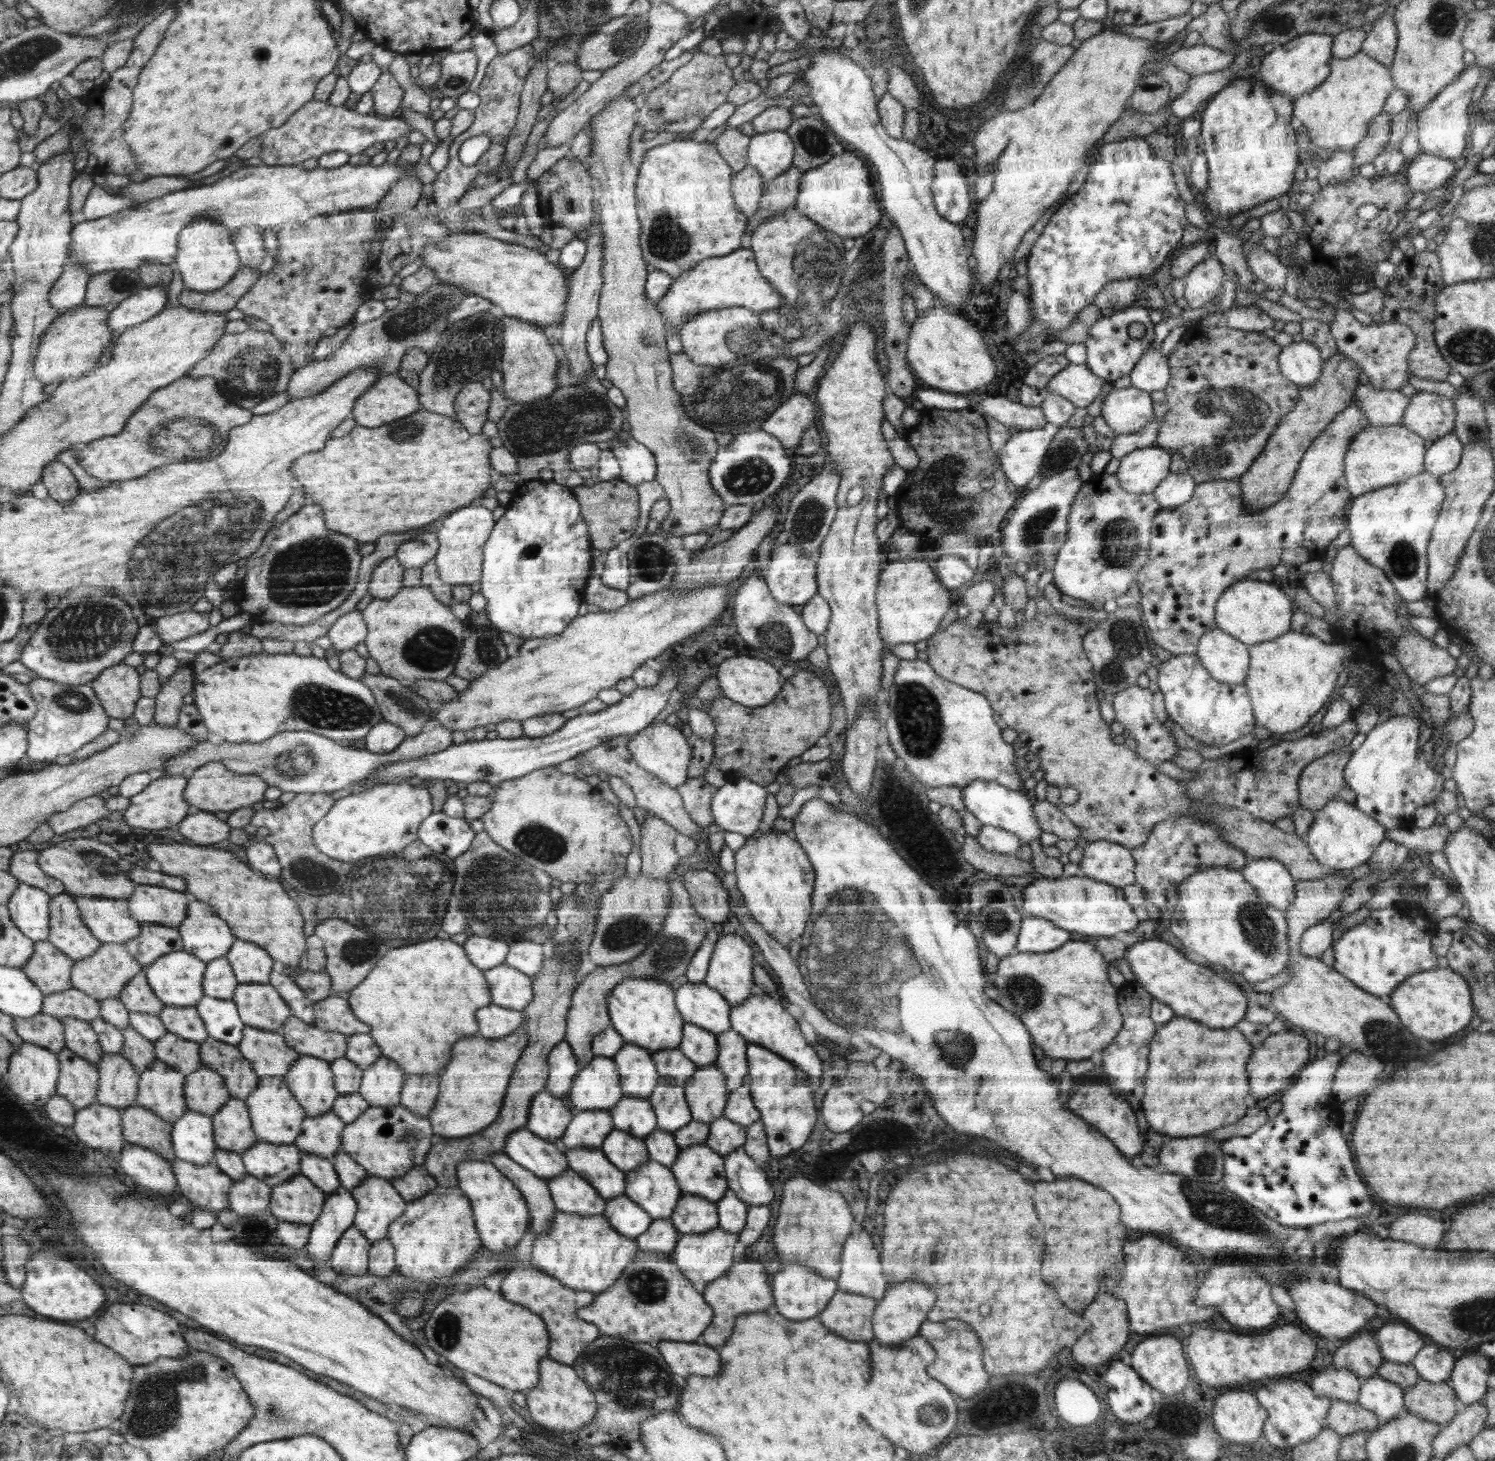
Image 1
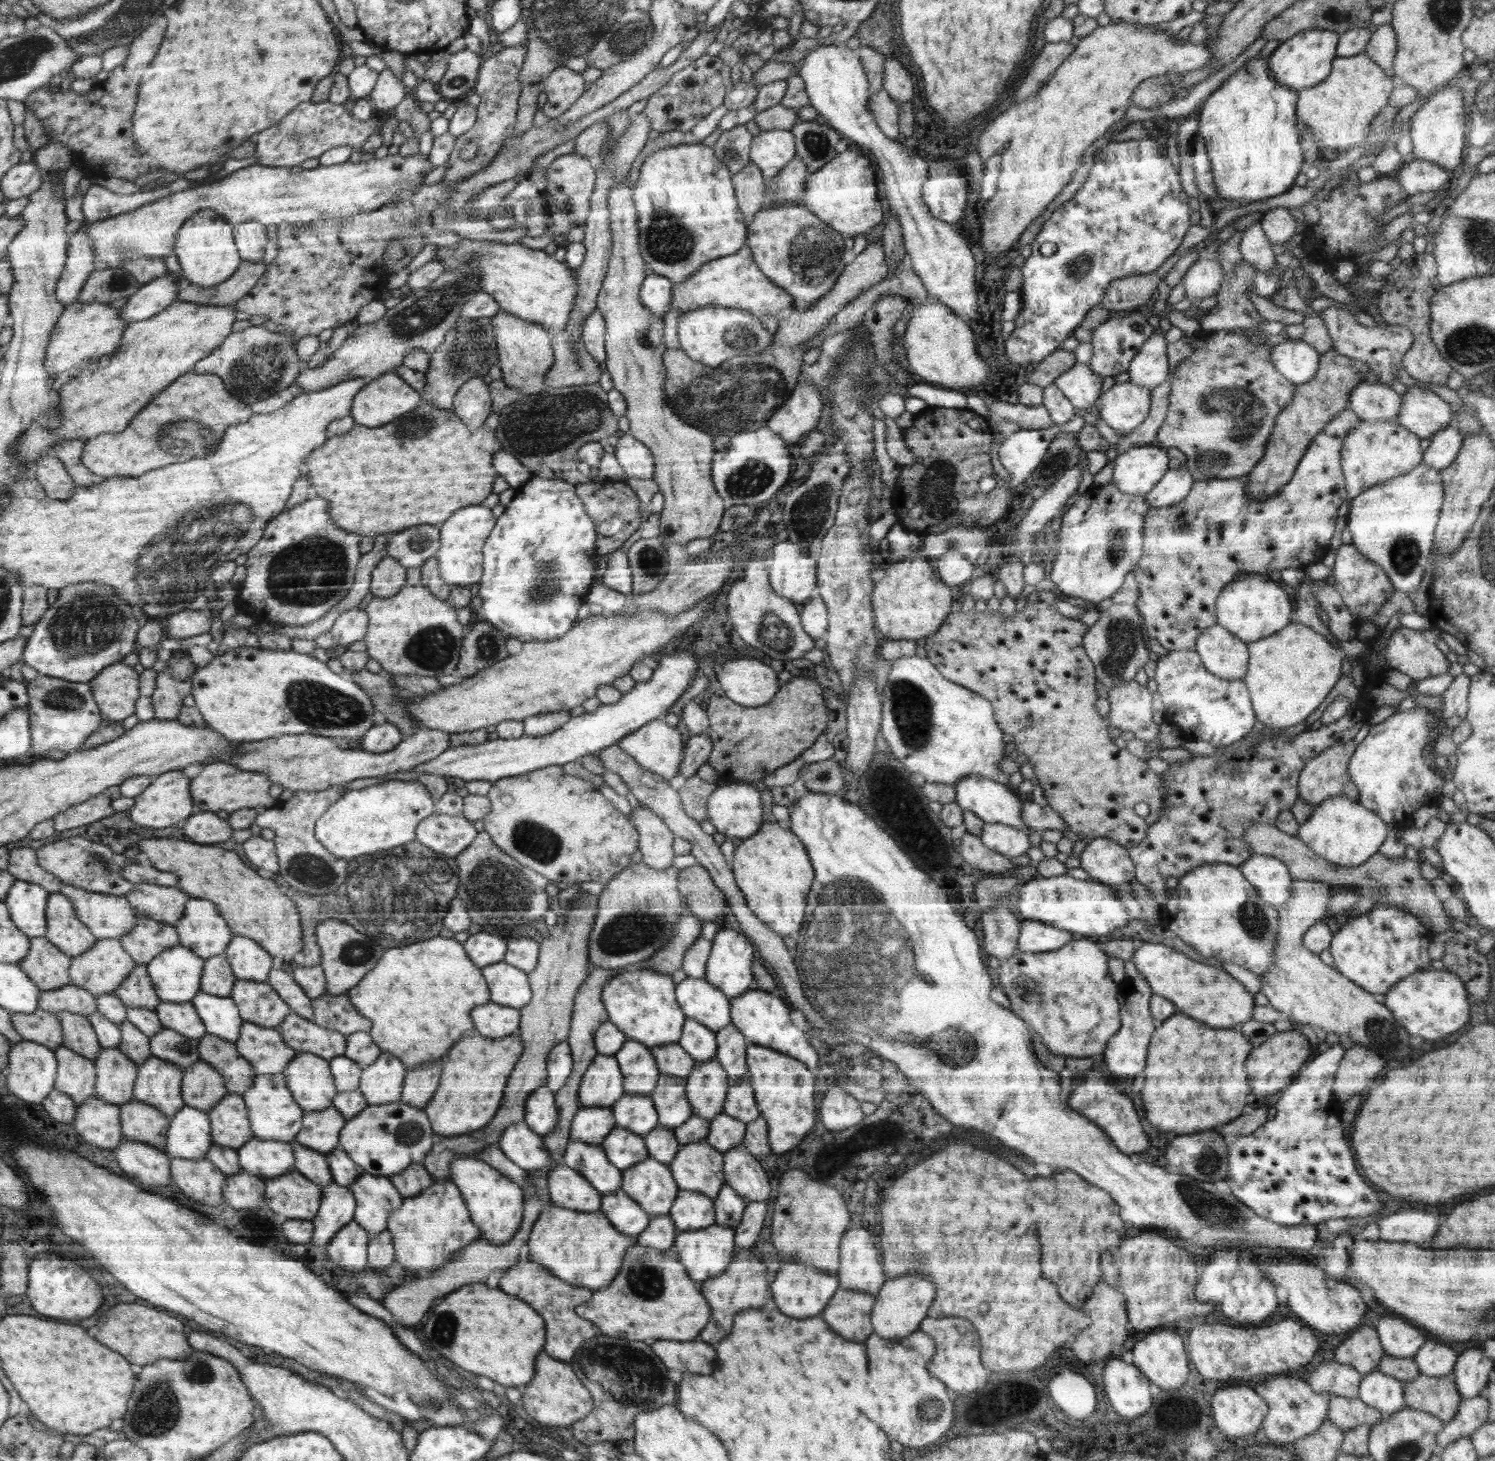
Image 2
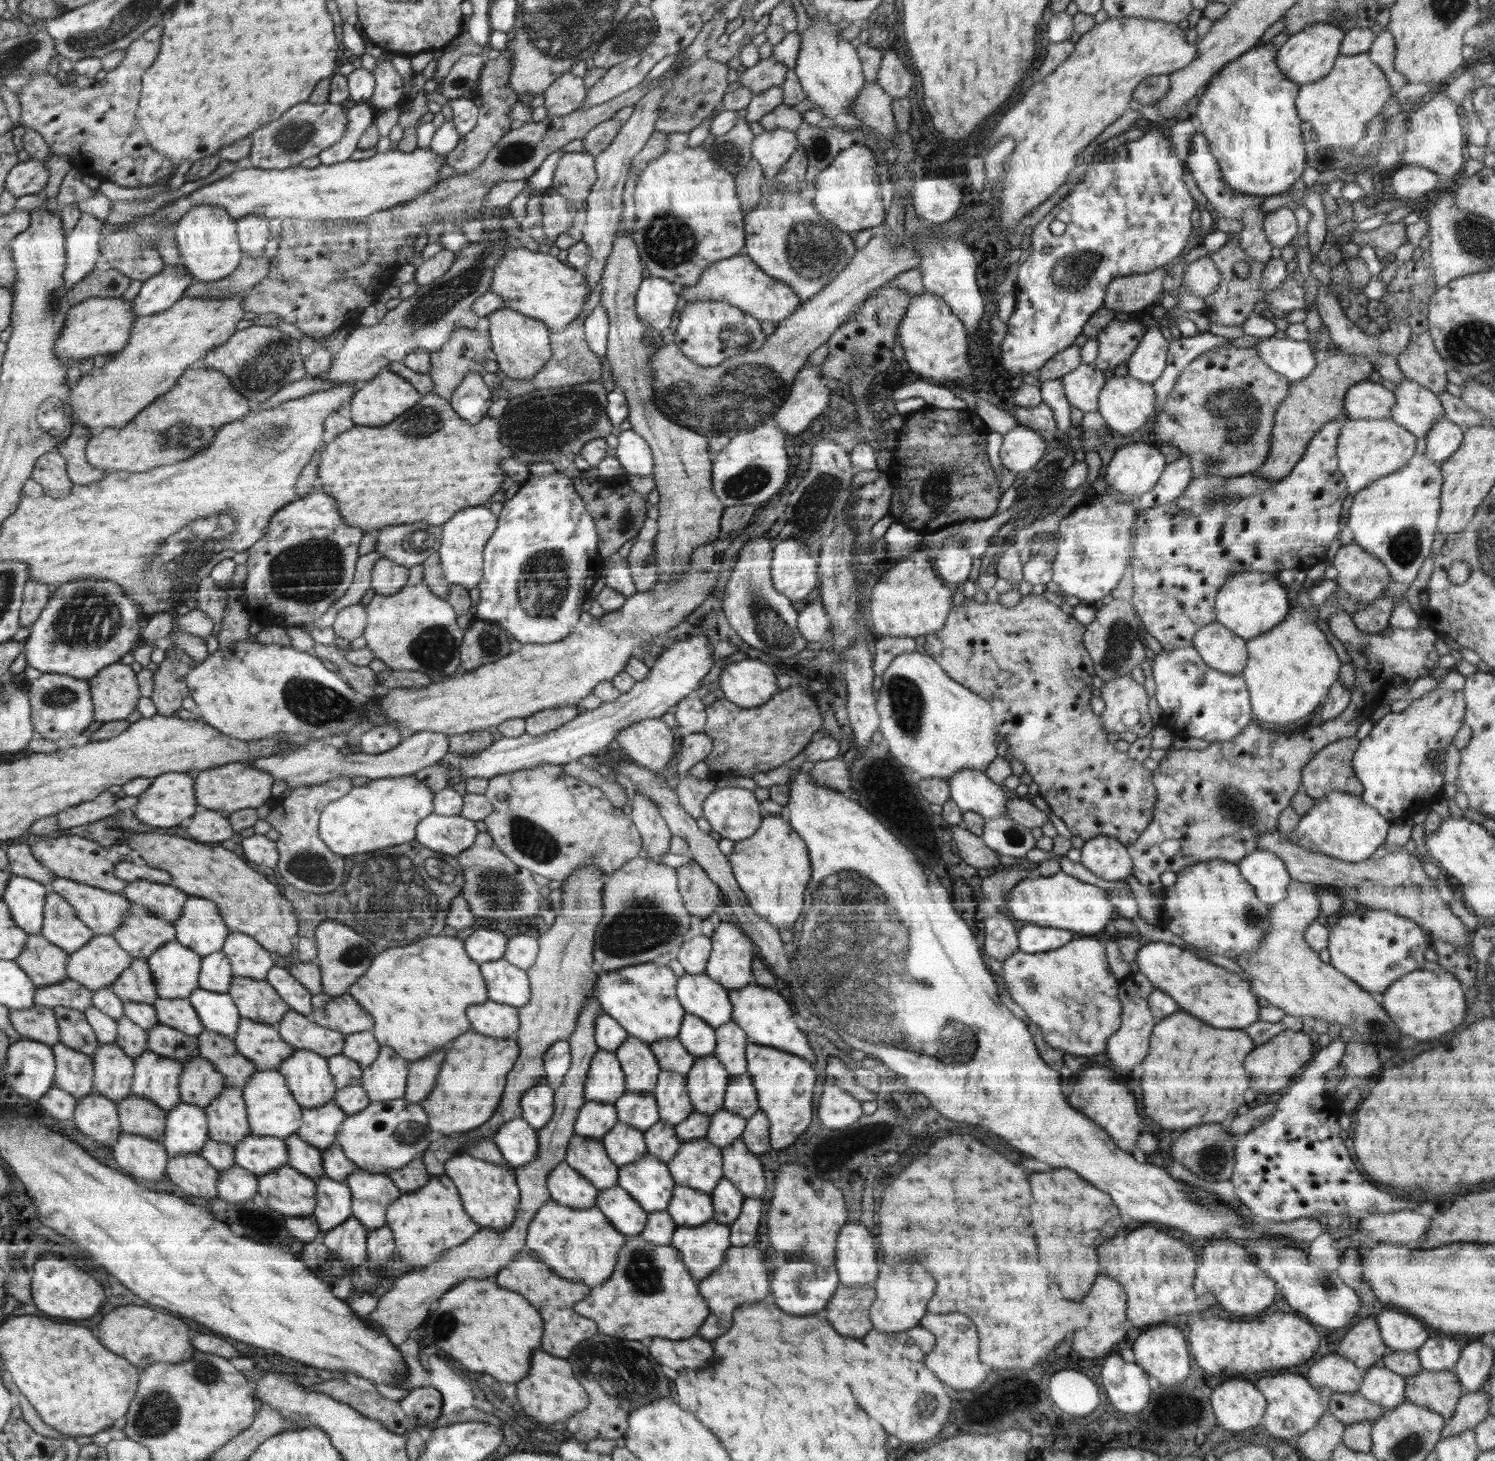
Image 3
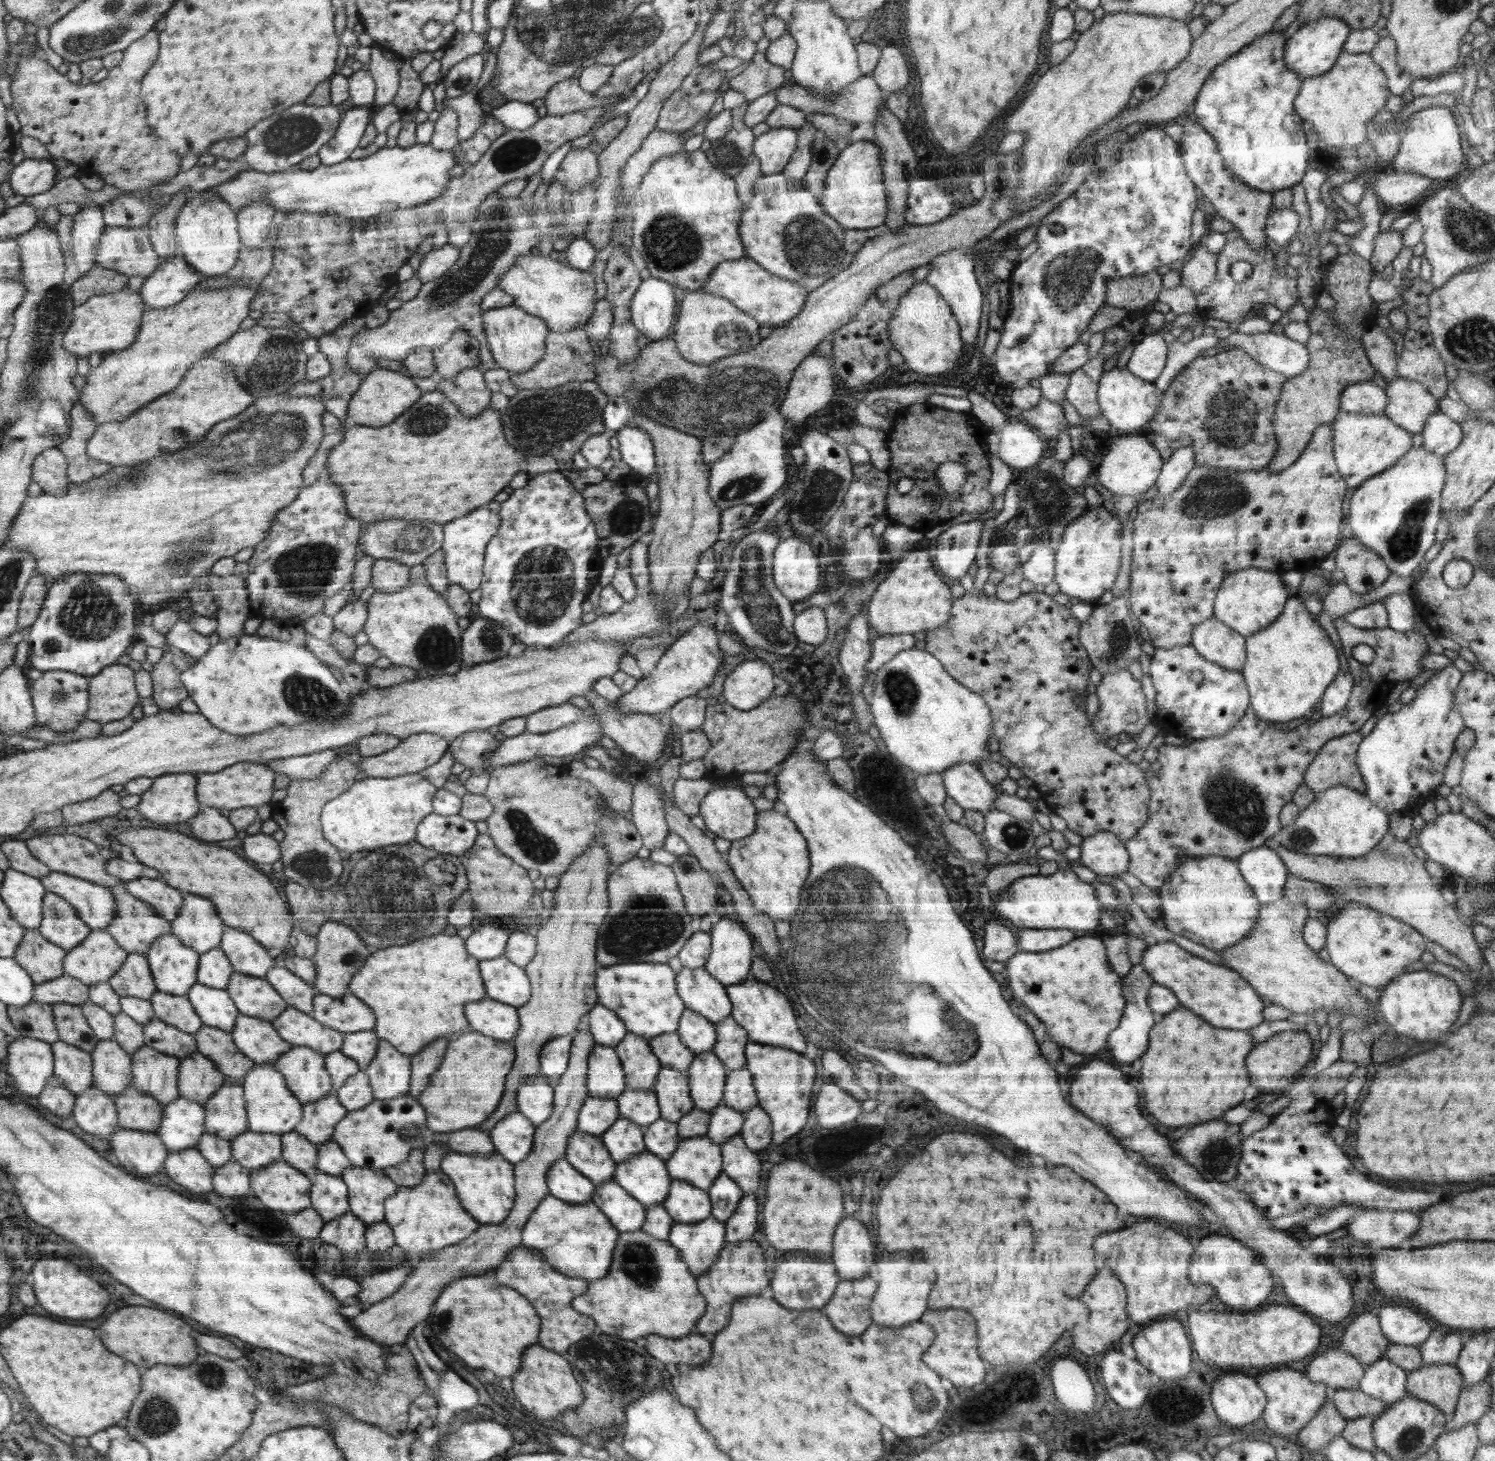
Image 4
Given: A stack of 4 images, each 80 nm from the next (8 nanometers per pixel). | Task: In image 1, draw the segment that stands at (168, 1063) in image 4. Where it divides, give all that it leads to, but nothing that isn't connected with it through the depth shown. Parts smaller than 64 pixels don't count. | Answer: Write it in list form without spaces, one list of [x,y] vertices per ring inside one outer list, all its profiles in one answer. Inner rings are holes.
[[[156,1058],[154,1065],[147,1068],[139,1078],[138,1104],[141,1107],[154,1111],[161,1119],[168,1122],[176,1122],[187,1112],[186,1092],[183,1086],[186,1084],[186,1075],[169,1067],[164,1061]]]

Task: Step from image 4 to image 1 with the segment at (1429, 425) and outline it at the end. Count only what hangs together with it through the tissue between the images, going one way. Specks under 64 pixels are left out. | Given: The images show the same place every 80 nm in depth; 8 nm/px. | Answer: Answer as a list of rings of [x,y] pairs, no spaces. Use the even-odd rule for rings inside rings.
[[[1453,433],[1436,440],[1426,450],[1424,470],[1430,472],[1432,476],[1440,478],[1444,474],[1448,474],[1448,471],[1456,470],[1456,466],[1461,462],[1462,454],[1464,454],[1463,451],[1464,445]]]

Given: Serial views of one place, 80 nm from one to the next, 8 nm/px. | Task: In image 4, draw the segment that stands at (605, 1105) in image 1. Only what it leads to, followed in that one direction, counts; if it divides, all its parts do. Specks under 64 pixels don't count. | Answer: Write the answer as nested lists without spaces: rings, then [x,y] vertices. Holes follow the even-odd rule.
[[[596,1044],[589,1058],[587,1093],[592,1097],[616,1099],[626,1087],[623,1063],[615,1047]]]

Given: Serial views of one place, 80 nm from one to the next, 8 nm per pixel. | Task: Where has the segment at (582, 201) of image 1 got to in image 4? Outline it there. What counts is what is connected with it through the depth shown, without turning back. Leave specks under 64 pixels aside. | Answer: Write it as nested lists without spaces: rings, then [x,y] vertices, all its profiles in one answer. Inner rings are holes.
[[[590,146],[572,148],[560,163],[554,180],[564,184],[567,193],[579,193],[600,176],[598,153]]]

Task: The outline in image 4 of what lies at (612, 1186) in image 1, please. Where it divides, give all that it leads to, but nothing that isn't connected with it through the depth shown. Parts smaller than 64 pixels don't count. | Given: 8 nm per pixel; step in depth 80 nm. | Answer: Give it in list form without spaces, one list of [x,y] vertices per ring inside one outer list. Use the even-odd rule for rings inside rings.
[[[576,1131],[567,1147],[567,1161],[596,1186],[613,1178],[617,1163],[604,1147],[601,1135]]]

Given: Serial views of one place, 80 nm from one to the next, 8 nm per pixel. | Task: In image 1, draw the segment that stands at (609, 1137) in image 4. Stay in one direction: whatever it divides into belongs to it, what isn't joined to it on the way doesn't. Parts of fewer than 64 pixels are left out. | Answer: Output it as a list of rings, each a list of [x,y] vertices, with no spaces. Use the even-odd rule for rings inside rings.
[[[616,1128],[612,1131],[612,1138],[608,1138],[608,1142],[603,1144],[604,1150],[601,1151],[606,1158],[624,1172],[638,1169],[640,1165],[651,1160],[647,1144],[642,1138]]]

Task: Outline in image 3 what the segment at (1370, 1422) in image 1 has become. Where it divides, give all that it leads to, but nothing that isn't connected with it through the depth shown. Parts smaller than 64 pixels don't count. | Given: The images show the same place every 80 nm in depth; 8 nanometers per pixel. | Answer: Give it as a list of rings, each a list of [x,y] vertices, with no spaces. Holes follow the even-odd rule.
[[[1333,1392],[1329,1399],[1328,1411],[1345,1426],[1358,1422],[1375,1423],[1383,1415],[1386,1409],[1374,1401],[1368,1401],[1359,1393],[1344,1394]]]

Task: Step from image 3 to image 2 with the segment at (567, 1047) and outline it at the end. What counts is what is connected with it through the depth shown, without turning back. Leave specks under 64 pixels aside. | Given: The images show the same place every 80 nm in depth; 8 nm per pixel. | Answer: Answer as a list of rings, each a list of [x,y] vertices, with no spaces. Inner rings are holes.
[[[567,1041],[560,1042],[551,1050],[547,1058],[547,1087],[557,1091],[567,1084],[574,1070],[574,1053]]]

